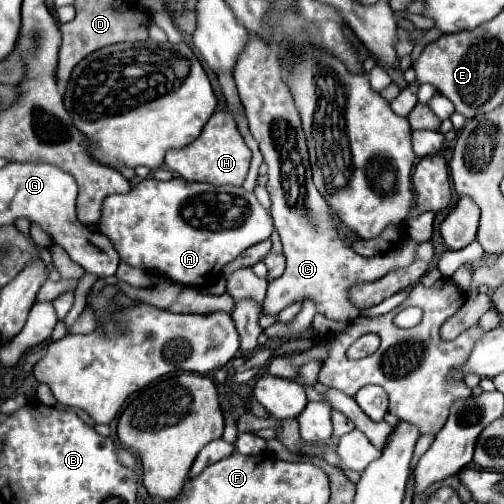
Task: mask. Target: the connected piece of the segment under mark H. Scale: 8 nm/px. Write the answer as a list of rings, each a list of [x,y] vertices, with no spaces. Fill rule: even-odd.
[[[216,111],[208,119],[208,123],[204,125],[196,141],[186,145],[184,149],[166,153],[166,165],[172,173],[178,173],[180,177],[188,181],[204,181],[216,187],[218,185],[238,185],[240,187],[248,175],[250,159],[252,159],[252,153],[246,147],[242,135],[238,133],[230,111]]]

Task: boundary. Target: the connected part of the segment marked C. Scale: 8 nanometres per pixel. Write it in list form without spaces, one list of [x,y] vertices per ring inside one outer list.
[[[258,35],[248,37],[244,51],[240,53],[234,69],[240,101],[246,109],[250,131],[260,145],[264,163],[268,165],[268,193],[272,201],[272,219],[280,235],[286,269],[268,287],[264,299],[264,311],[278,315],[288,305],[310,299],[316,311],[334,321],[354,321],[360,309],[350,301],[350,289],[360,283],[372,283],[384,277],[388,271],[410,265],[416,257],[420,243],[408,239],[402,241],[396,251],[362,257],[358,255],[338,231],[338,221],[326,201],[320,197],[312,183],[312,171],[308,163],[308,149],[302,131],[300,113],[294,105],[292,93],[282,79],[282,67],[278,63],[276,49],[266,45]]]

